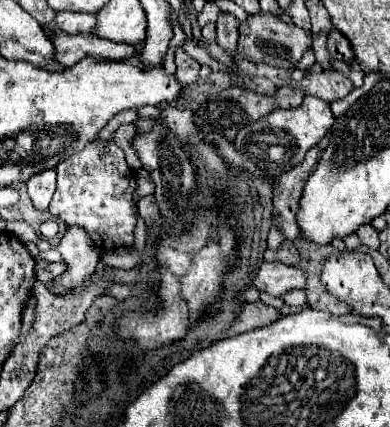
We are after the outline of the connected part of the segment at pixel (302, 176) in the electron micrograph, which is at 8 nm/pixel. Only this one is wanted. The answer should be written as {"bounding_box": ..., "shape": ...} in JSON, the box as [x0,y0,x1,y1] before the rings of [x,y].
{"bounding_box":[274,128,334,240],"shape":[[[330,128],[326,132],[326,138],[322,138],[322,142],[318,142],[318,146],[312,146],[306,152],[304,162],[300,162],[298,166],[294,166],[290,172],[282,174],[274,182],[274,212],[280,214],[282,232],[288,240],[296,240],[296,236],[300,236],[300,228],[296,224],[296,214],[298,214],[298,208],[300,208],[302,190],[304,190],[310,174],[318,166],[320,152],[328,146],[332,134],[334,134],[334,128]]]}

